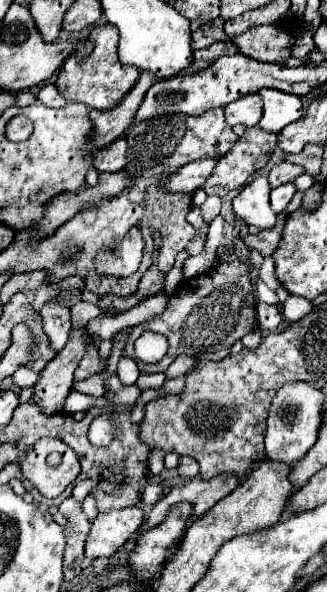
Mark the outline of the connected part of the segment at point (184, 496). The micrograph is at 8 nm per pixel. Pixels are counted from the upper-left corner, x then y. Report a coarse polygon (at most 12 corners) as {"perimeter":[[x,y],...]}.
{"perimeter":[[230,475],[188,479],[152,507],[138,535],[160,525],[178,503],[198,519],[238,487]]}

